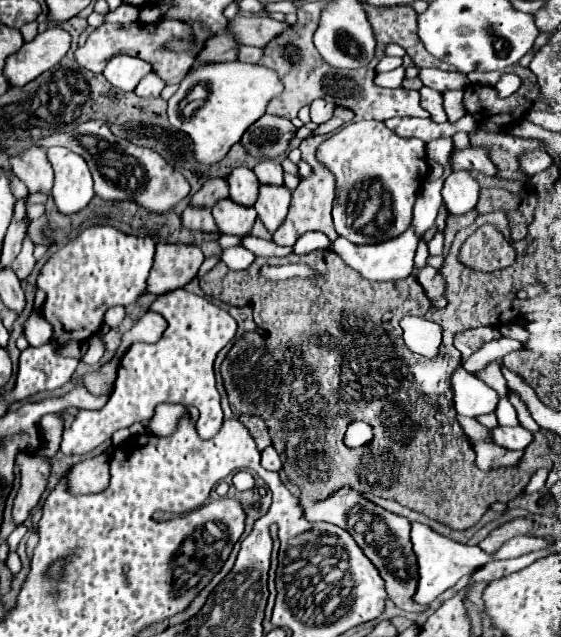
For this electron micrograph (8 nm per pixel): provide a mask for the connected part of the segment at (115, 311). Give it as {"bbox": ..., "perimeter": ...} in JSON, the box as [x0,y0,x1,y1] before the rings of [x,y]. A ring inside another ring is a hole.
{"bbox":[104,307,124,327],"perimeter":[[[110,307],[104,315],[104,323],[110,327],[116,327],[124,319],[124,307]]]}

